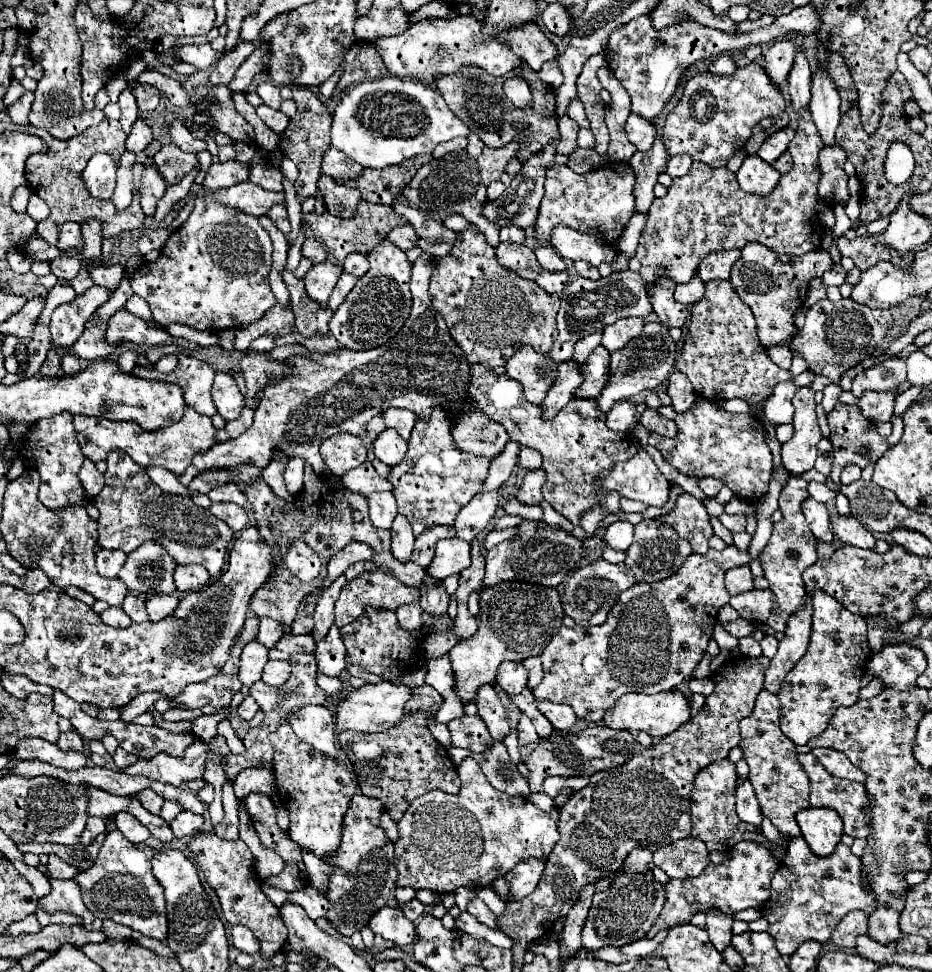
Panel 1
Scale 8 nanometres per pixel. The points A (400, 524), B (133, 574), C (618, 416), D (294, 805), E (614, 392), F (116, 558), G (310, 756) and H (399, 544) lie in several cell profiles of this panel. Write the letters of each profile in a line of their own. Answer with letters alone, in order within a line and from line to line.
A H
B
C
D G
E
F

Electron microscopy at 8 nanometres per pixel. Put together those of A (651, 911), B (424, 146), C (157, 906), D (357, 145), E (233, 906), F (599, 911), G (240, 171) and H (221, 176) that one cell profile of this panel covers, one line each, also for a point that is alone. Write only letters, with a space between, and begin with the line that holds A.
A F
B D
C
E
G H

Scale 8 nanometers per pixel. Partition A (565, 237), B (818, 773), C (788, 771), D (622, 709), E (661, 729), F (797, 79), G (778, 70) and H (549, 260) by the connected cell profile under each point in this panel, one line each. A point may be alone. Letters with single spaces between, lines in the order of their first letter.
A
B
C
D E
F
G
H

